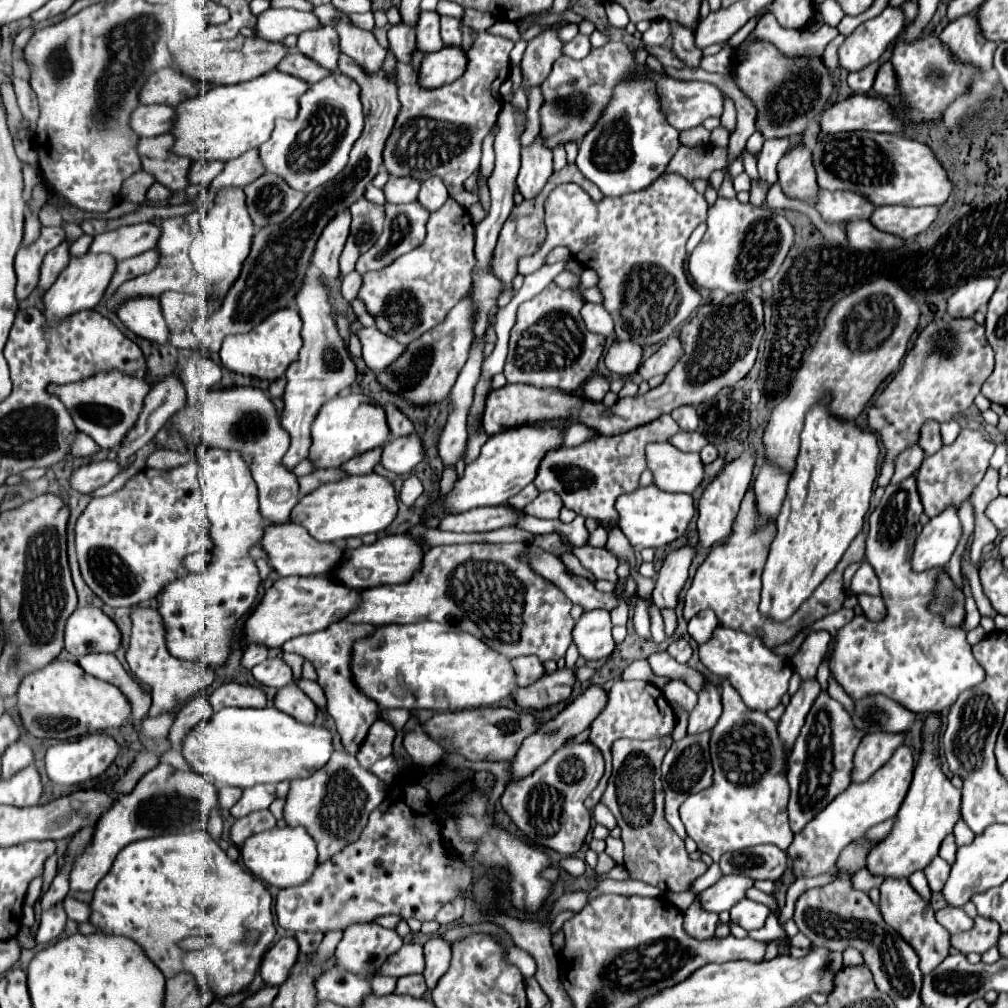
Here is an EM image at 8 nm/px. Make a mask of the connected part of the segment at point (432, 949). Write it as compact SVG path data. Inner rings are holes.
M434 937L434 939L428 939L426 945L424 945L424 961L426 961L426 967L424 967L424 979L426 979L426 987L428 991L432 991L438 983L438 979L446 973L448 969L448 961L452 957L452 949L450 949L450 943L440 939L440 937Z

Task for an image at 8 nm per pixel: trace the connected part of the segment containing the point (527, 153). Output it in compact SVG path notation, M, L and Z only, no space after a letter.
M536 137L530 147L522 147L520 171L516 185L524 197L536 197L552 175L552 151L542 137Z

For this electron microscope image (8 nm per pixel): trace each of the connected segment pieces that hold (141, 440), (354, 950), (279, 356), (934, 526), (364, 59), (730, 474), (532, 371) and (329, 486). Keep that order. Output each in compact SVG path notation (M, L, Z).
M170 373L162 383L158 383L150 395L146 397L142 415L136 423L136 427L126 437L126 443L118 451L118 463L126 467L128 455L134 455L140 447L144 447L158 431L160 427L172 417L172 413L182 411L186 407L186 393L176 373Z
M354 923L344 929L344 937L336 947L336 961L340 967L344 967L350 973L372 977L384 965L388 955L392 955L400 947L402 947L402 937L394 929L380 927L378 923Z
M294 307L280 309L266 317L252 333L236 335L236 337L226 337L222 349L220 349L220 359L222 365L228 371L234 371L244 377L254 377L260 381L278 381L284 377L286 369L290 363L298 359L298 351L302 349L302 319L298 317L298 311Z
M948 507L944 513L932 517L916 539L912 553L912 569L922 573L932 567L942 567L950 561L962 535L958 511Z
M346 13L338 15L334 29L340 37L340 49L346 55L350 55L366 73L378 71L386 57L386 49L378 45L372 31L352 25Z
M740 453L734 461L724 465L722 473L716 475L716 479L704 489L700 501L698 501L698 533L700 533L700 545L712 547L728 537L732 533L732 517L736 517L736 509L740 509L740 501L744 493L748 491L748 485L752 481L752 469L756 463L756 453Z
M550 283L542 293L518 307L516 325L510 331L510 349L502 371L508 383L526 383L542 389L572 393L590 373L596 371L606 337L590 333L584 321L580 321L582 305L584 299L580 295Z
M376 473L350 475L336 483L324 483L312 493L300 497L290 513L290 521L306 527L306 531L320 543L334 543L348 537L384 531L396 517L398 499L392 483Z

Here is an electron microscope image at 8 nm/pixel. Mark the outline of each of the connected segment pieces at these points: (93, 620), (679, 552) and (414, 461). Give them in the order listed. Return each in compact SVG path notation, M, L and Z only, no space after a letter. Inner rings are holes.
M78 607L66 623L64 649L82 657L88 653L116 653L122 643L118 625L96 607Z
M688 543L666 555L664 565L658 573L654 593L652 593L654 603L660 609L662 607L668 607L668 609L676 607L678 593L680 593L680 589L684 587L684 583L688 579L688 569L690 569L690 563L692 563L694 555L696 555L696 547L688 545Z
M418 435L398 437L396 441L388 441L384 445L380 465L398 475L406 475L422 461L422 457L424 457L424 449Z

